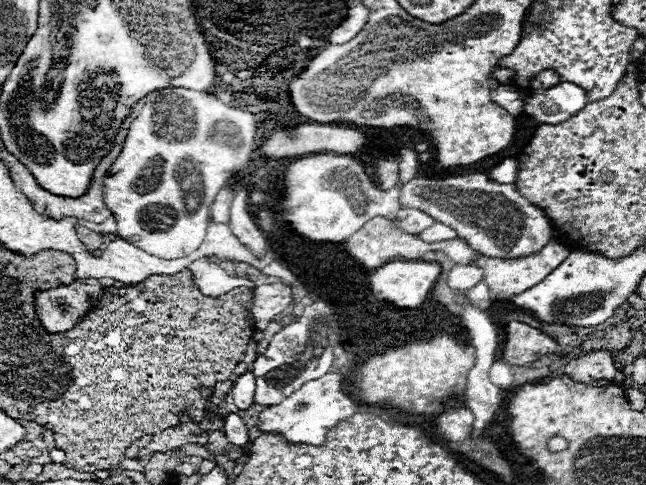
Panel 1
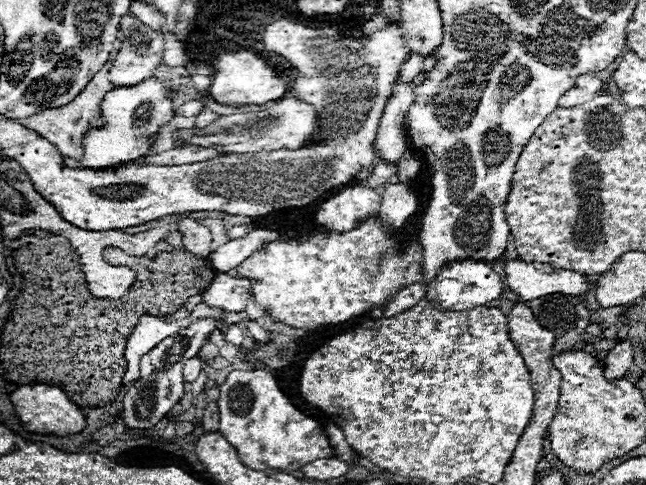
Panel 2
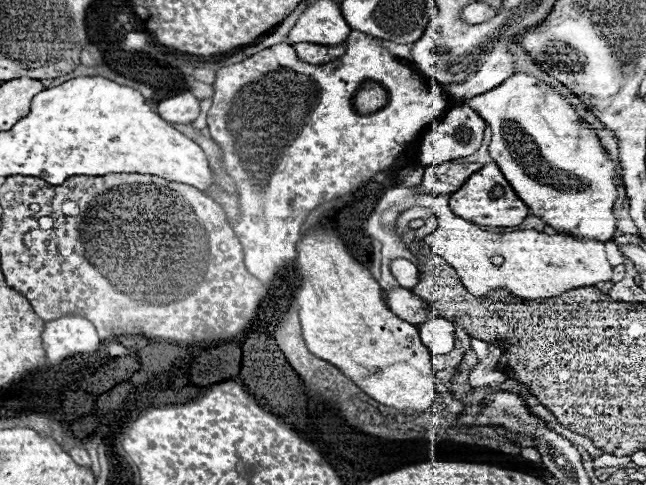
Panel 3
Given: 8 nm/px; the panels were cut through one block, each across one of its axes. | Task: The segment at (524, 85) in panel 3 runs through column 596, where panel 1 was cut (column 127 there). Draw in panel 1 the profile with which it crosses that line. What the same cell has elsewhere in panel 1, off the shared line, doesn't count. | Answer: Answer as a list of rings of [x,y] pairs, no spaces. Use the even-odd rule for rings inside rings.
[[[168,88],[148,94],[140,116],[130,124],[122,154],[104,180],[104,202],[108,202],[118,222],[116,236],[158,258],[182,258],[196,250],[206,236],[210,206],[216,194],[234,174],[248,166],[256,150],[256,130],[258,120],[252,112],[240,106],[226,106],[208,92]]]

